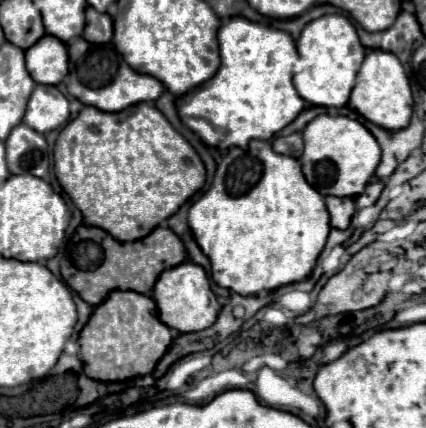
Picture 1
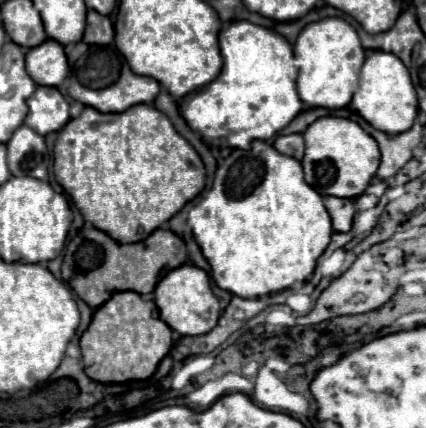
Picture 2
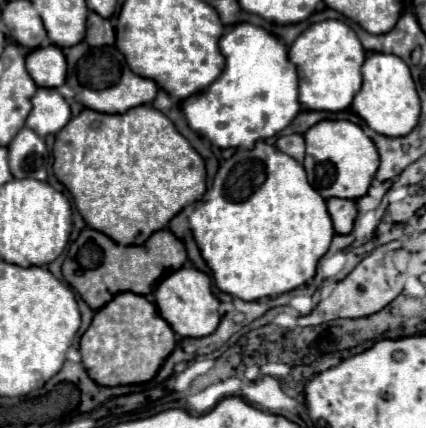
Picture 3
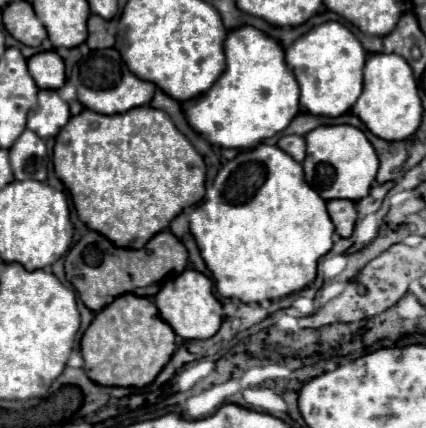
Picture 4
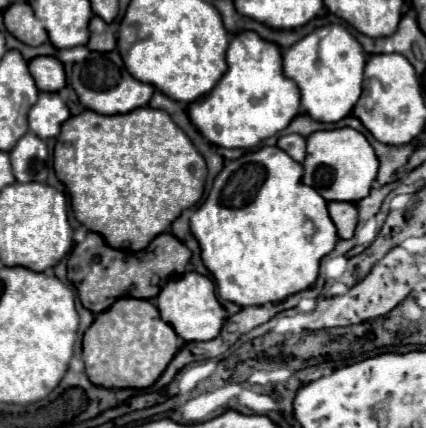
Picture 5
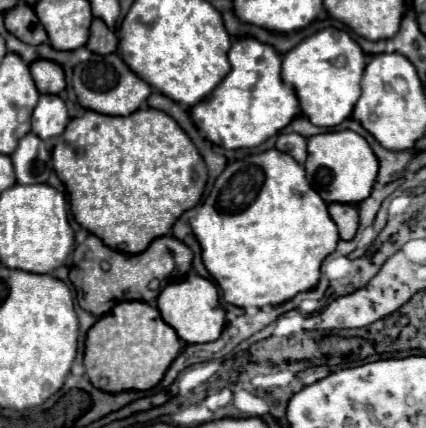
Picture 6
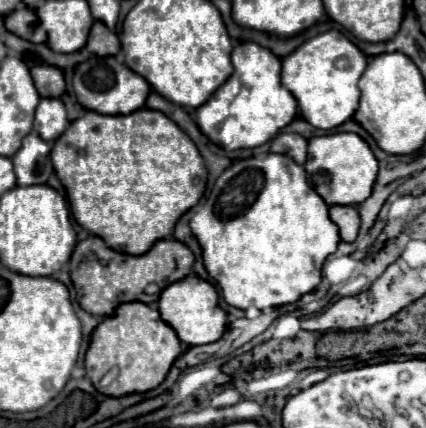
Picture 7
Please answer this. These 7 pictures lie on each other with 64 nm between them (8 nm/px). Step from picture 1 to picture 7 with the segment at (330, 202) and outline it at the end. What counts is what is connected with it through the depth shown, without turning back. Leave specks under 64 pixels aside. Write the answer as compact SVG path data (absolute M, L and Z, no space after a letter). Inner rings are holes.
M330 206L330 218L340 228L340 238L344 242L356 240L360 228L360 216L354 206Z

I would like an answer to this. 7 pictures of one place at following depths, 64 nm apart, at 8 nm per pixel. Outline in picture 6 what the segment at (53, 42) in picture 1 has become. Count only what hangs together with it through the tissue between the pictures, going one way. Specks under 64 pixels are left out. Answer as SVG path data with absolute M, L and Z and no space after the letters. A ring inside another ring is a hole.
M52 60L32 62L30 72L32 72L32 78L34 78L36 88L40 90L40 94L60 94L66 86L62 66L52 62Z

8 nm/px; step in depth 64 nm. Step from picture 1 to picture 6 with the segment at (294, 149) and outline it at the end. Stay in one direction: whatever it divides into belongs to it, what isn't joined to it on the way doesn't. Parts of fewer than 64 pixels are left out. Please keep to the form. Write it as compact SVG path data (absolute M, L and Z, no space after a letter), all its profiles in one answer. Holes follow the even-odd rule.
M280 134L276 140L276 148L280 152L290 154L298 164L304 164L306 160L306 138L300 134Z

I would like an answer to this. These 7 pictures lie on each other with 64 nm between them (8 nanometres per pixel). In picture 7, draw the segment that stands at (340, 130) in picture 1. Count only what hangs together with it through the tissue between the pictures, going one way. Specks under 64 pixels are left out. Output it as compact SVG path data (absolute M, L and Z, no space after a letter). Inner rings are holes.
M336 132L314 136L308 140L308 160L304 168L308 174L308 182L324 198L326 204L358 206L372 194L372 186L378 174L378 160L374 158L370 146L358 134Z

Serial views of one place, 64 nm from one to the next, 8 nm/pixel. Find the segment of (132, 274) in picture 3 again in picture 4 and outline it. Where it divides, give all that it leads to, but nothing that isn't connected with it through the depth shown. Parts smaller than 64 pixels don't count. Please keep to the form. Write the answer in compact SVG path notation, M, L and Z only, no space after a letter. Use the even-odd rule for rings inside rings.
M90 230L86 232L66 254L64 270L66 280L78 290L82 302L92 310L98 312L108 306L114 296L122 294L136 294L148 296L148 288L152 284L164 282L164 278L172 278L180 274L188 264L188 252L184 244L170 232L158 232L144 248L130 250L130 248L116 248L108 238Z

